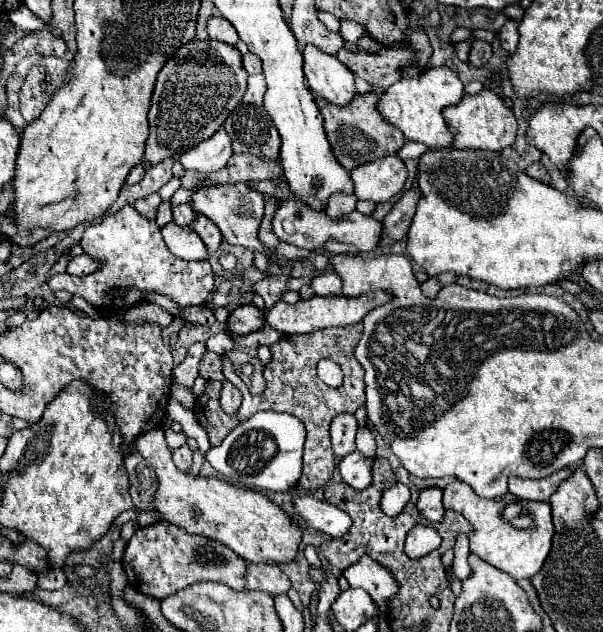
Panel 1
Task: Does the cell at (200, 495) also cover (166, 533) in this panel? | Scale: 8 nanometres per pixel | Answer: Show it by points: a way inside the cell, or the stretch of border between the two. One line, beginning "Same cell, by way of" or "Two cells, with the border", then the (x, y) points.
Two cells, with the border (160, 520), (172, 523), (174, 526), (187, 531), (187, 533), (210, 537), (228, 547)

